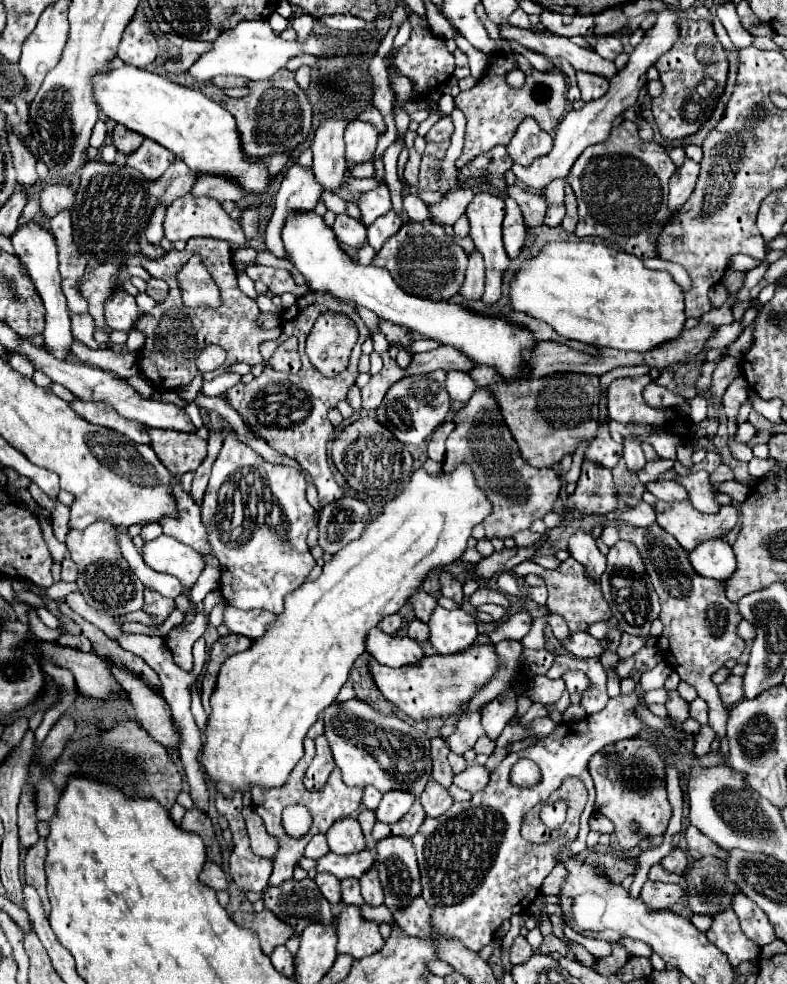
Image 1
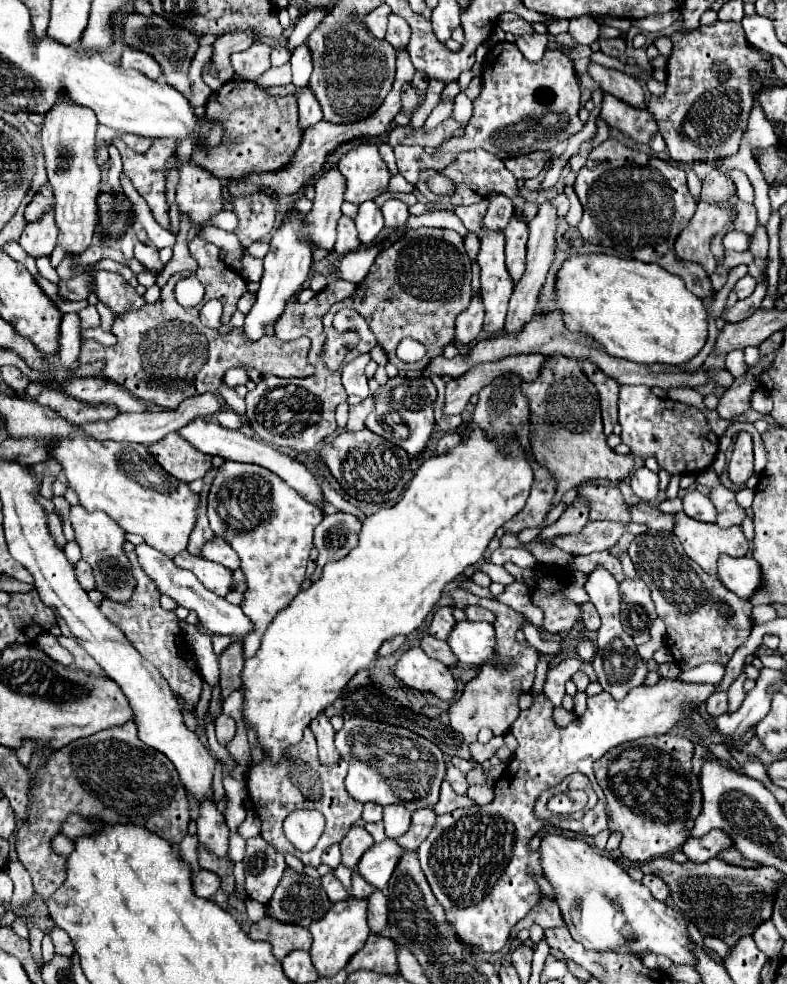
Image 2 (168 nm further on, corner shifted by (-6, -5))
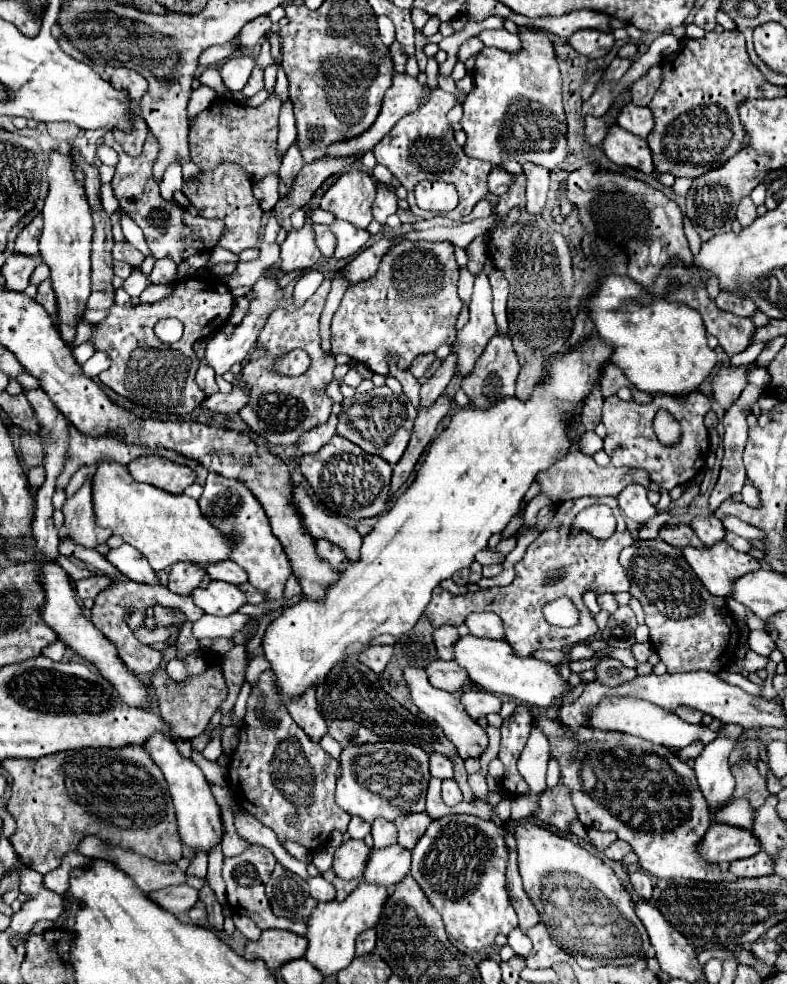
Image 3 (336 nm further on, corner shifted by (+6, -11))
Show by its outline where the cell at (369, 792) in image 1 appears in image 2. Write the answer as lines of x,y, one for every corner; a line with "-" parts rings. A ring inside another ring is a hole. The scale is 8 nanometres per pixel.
367,802
363,808
363,820
365,822
379,822
383,816
383,806
377,806
375,802

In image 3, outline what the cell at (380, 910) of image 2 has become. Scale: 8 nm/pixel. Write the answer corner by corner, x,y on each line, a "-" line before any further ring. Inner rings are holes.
369,928
369,930
365,930
365,932
357,938
355,956
365,956
365,954
371,954
373,950
375,950
375,930

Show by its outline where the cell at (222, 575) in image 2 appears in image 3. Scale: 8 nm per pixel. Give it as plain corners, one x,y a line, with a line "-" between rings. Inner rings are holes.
213,580
207,588
195,588
191,598
201,610
215,616
235,614
241,606
247,604
245,594
237,586
219,580

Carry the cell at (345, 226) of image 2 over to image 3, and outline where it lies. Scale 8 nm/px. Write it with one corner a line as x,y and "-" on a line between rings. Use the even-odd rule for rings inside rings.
313,224
313,232
315,232
315,244
319,248
319,252
327,258
333,256
335,250
335,236
329,232
329,226
321,226
321,224

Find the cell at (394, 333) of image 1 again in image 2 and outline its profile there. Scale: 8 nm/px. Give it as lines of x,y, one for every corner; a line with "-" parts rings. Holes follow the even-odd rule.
417,228
409,230
399,242
395,242
391,248
381,252
371,266
367,274
367,284
363,288
357,288
355,296
345,300
345,306
335,304
329,314
323,318
325,326
325,346
321,360
329,370
339,370
339,364
345,356
341,348
337,348
341,342
345,342
345,336
335,330
333,316
341,308
353,308
357,310
367,324
371,324
371,330
379,342
379,346
387,352
389,362
395,364
399,370
405,372
417,372
423,370
429,360
441,354
443,346
453,342
455,334
455,318
459,312
467,308
471,300
471,262
463,248
463,238
453,230
439,230
439,228
-
403,338
413,338
417,342
423,342
427,348
427,354
423,360
415,364
407,364
397,358
395,348

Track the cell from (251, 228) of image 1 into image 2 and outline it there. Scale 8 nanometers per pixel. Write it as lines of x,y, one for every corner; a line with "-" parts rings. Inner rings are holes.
255,194
249,198
235,198
233,212
239,216
239,226
235,234
241,246
251,246
257,240
263,240
275,226
277,204
271,196

